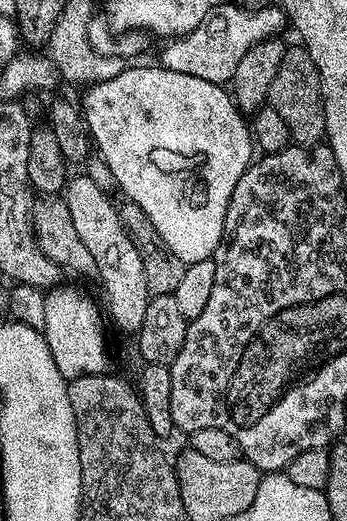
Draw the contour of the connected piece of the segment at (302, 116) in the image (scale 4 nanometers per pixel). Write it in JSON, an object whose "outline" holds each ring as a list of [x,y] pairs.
{"outline":[[[303,46],[287,47],[282,63],[274,76],[267,103],[278,111],[288,126],[291,143],[296,146],[315,146],[325,139],[326,118],[324,117],[324,95],[322,82],[318,74],[318,66],[314,66],[314,58]]]}

